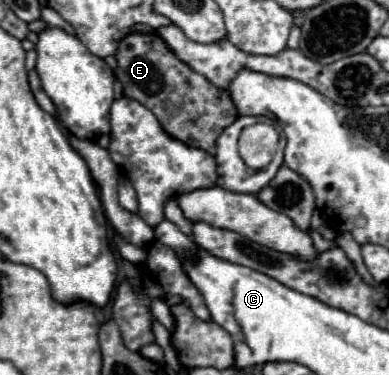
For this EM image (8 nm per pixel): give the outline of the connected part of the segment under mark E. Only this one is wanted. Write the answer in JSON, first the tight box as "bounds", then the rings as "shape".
{"bounds":[116,33,238,155],"shape":[[[130,33],[122,39],[122,47],[118,47],[116,53],[118,59],[118,69],[116,69],[116,77],[124,87],[124,95],[130,99],[136,99],[138,103],[142,103],[144,107],[148,107],[162,123],[162,127],[176,139],[200,147],[208,153],[214,155],[214,145],[218,135],[222,133],[224,127],[228,127],[230,123],[236,121],[238,111],[228,95],[228,91],[212,85],[210,81],[206,81],[206,77],[194,73],[184,61],[180,61],[172,49],[162,41],[162,37],[158,33]]]}

